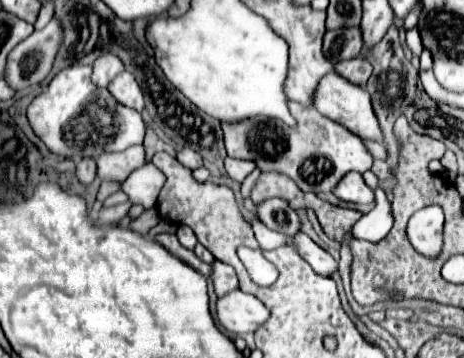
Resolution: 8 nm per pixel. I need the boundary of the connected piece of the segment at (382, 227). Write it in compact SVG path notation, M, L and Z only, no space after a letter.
M373 171L363 173L365 183L375 191L375 201L379 205L373 207L373 211L364 214L355 225L353 225L353 237L365 239L371 243L377 243L387 237L387 233L393 227L394 217L391 203L387 199L385 191L379 187L379 179Z

